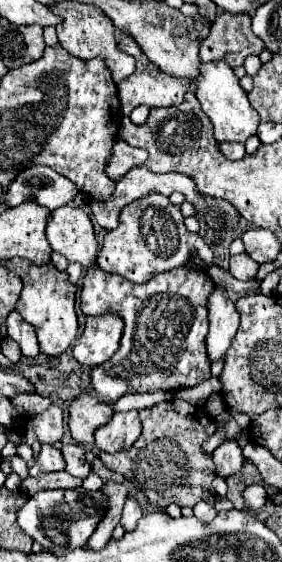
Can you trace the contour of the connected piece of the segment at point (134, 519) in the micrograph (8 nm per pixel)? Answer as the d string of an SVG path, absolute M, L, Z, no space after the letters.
M129 496L129 498L125 500L123 516L121 516L121 524L123 524L123 528L125 528L125 530L133 530L133 526L139 522L141 516L143 516L143 514L141 514L141 508L139 508L137 500L135 500L133 496Z

